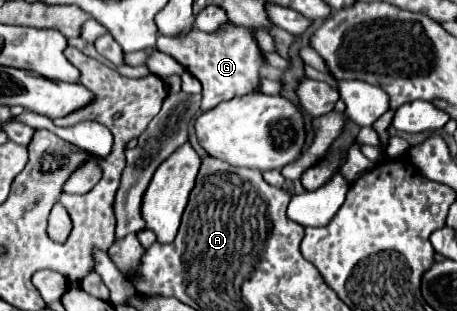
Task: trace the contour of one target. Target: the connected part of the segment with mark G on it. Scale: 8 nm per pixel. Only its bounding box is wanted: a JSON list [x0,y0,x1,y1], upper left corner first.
[156,24,264,110]

